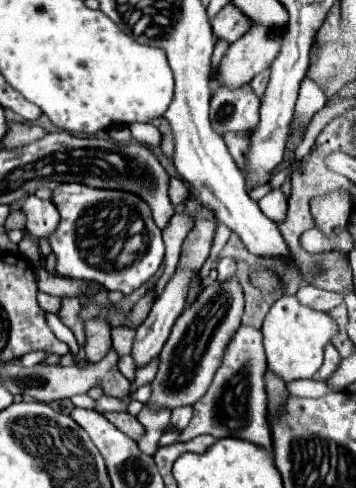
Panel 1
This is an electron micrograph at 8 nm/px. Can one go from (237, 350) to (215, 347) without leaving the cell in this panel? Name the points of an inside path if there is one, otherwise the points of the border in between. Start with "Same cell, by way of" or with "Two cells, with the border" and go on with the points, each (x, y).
Two cells, with the border (200, 400), (212, 385), (212, 380), (222, 365), (228, 344), (233, 340), (232, 336), (240, 329), (241, 325)

